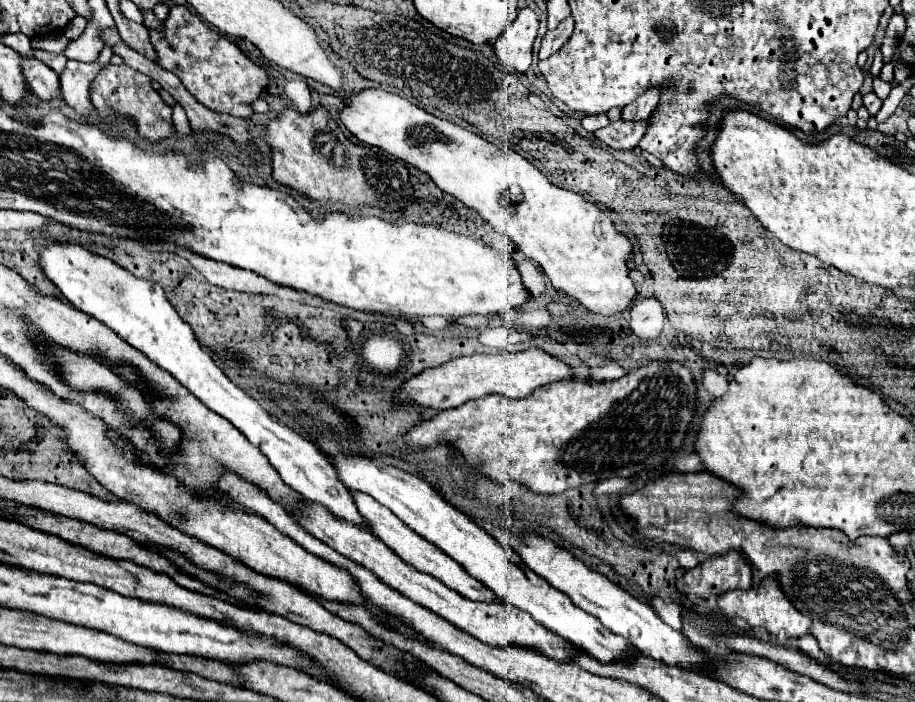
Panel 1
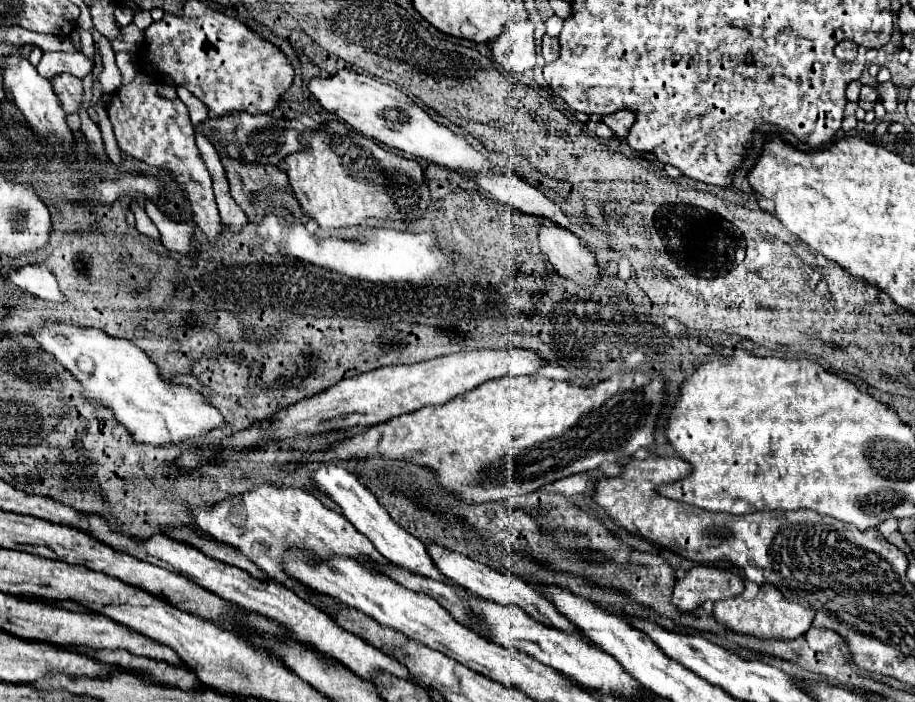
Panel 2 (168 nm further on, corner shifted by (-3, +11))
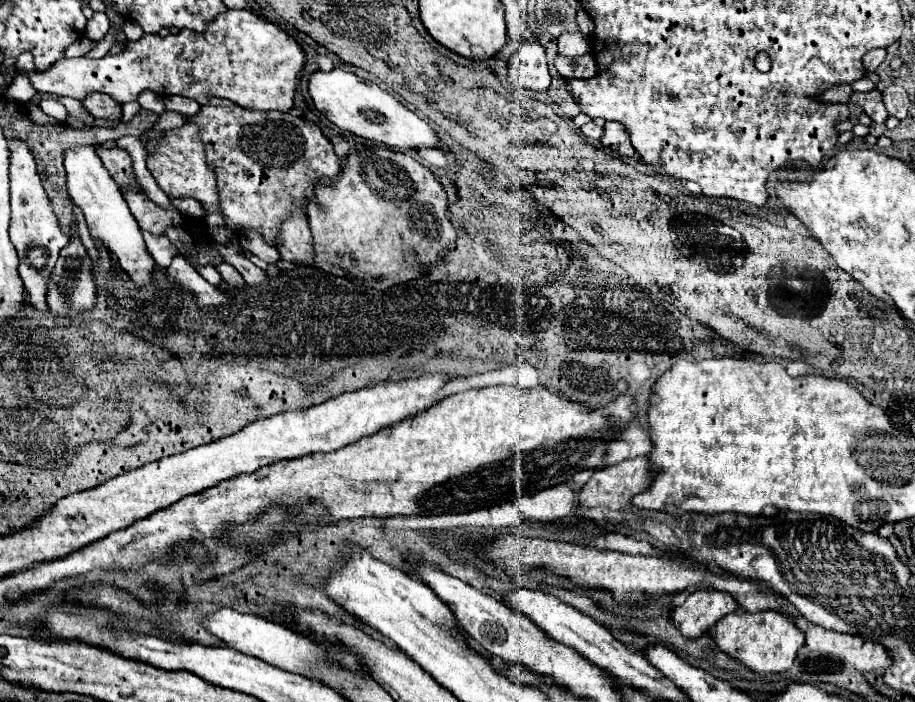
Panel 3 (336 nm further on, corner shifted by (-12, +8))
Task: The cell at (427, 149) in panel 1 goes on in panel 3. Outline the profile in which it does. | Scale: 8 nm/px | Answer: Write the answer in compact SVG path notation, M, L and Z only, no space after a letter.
M332 68L330 72L314 72L308 78L308 92L314 106L340 130L352 132L356 136L382 142L390 148L436 148L438 138L434 130L416 116L416 112L402 106L392 94L382 90L378 84L370 80L362 80L352 72L342 68Z

